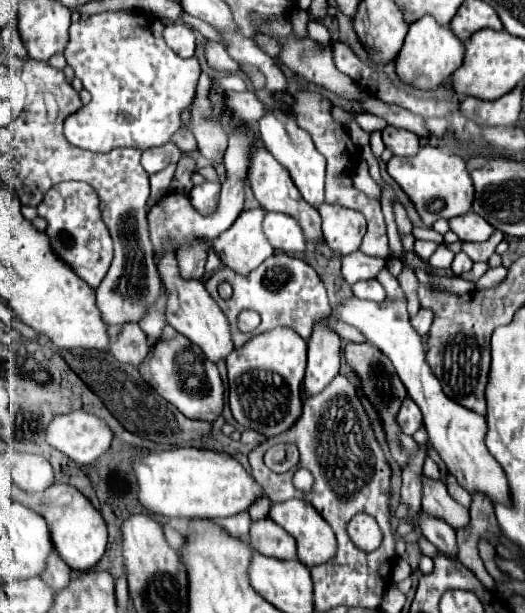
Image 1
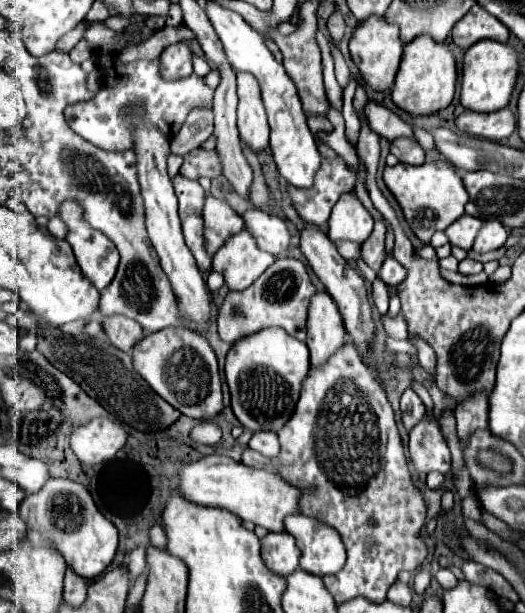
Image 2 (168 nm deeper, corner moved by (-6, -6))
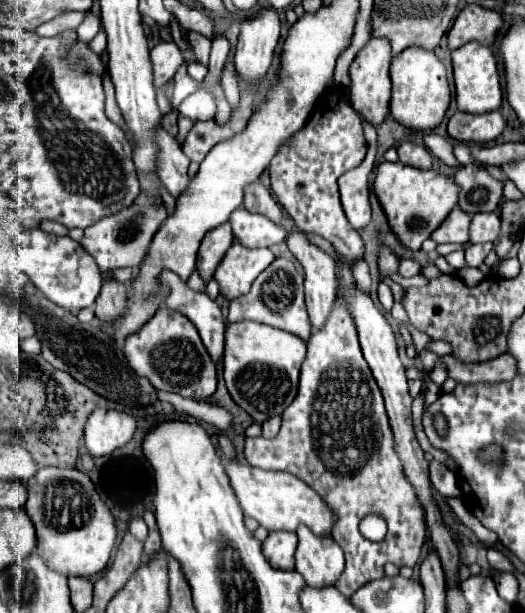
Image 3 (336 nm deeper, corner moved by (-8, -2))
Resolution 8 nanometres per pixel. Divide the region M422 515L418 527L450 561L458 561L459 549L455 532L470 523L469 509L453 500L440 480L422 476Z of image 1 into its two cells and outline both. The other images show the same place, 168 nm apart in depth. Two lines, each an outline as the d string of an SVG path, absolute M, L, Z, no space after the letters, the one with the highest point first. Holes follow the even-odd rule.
M422 476L422 512L447 523L454 532L470 523L469 509L453 500L440 480Z
M422 512L418 522L422 535L433 543L442 555L448 556L450 561L458 561L459 549L455 532L450 525L427 515L425 512Z

